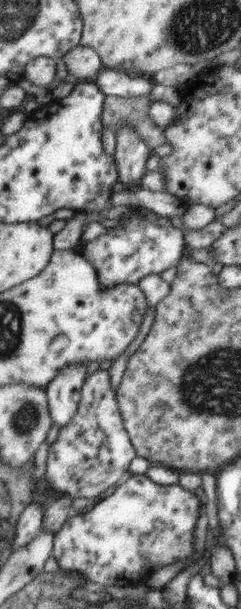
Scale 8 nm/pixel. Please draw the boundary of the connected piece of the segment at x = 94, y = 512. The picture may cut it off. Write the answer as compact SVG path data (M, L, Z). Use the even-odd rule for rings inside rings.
M147 473L135 474L91 510L73 515L65 523L54 537L53 557L61 569L79 572L96 587L123 587L125 569L127 585L141 585L141 581L149 579L159 567L179 563L195 555L195 525L201 515L201 497L200 491L187 491L179 484L159 485Z

